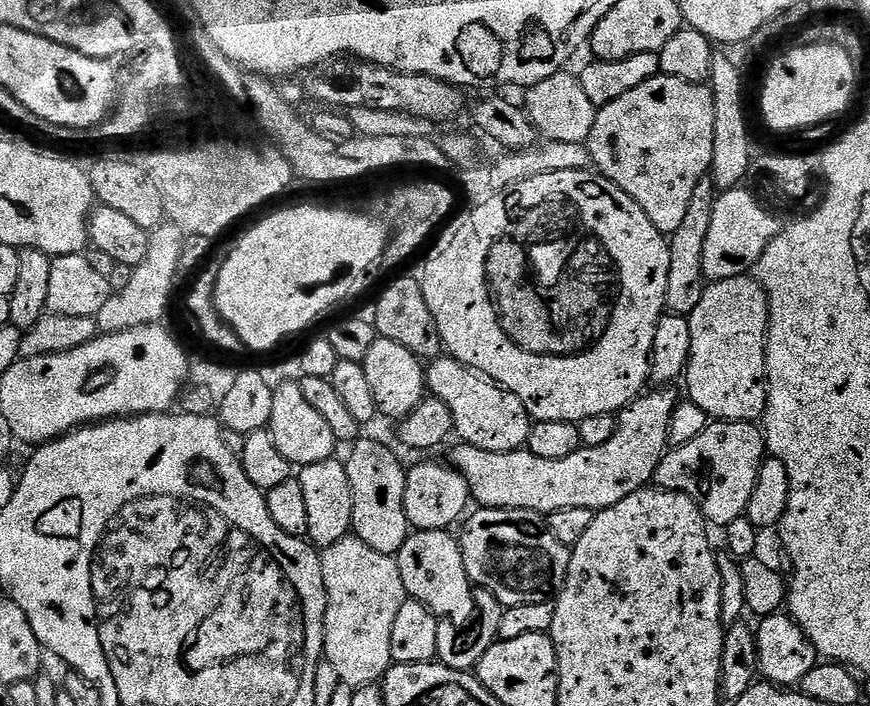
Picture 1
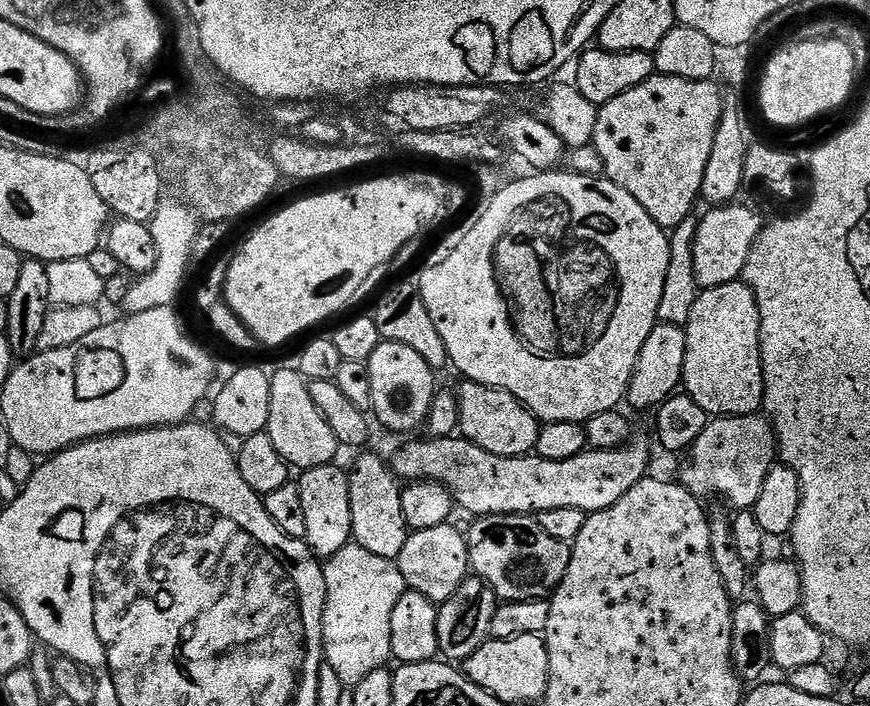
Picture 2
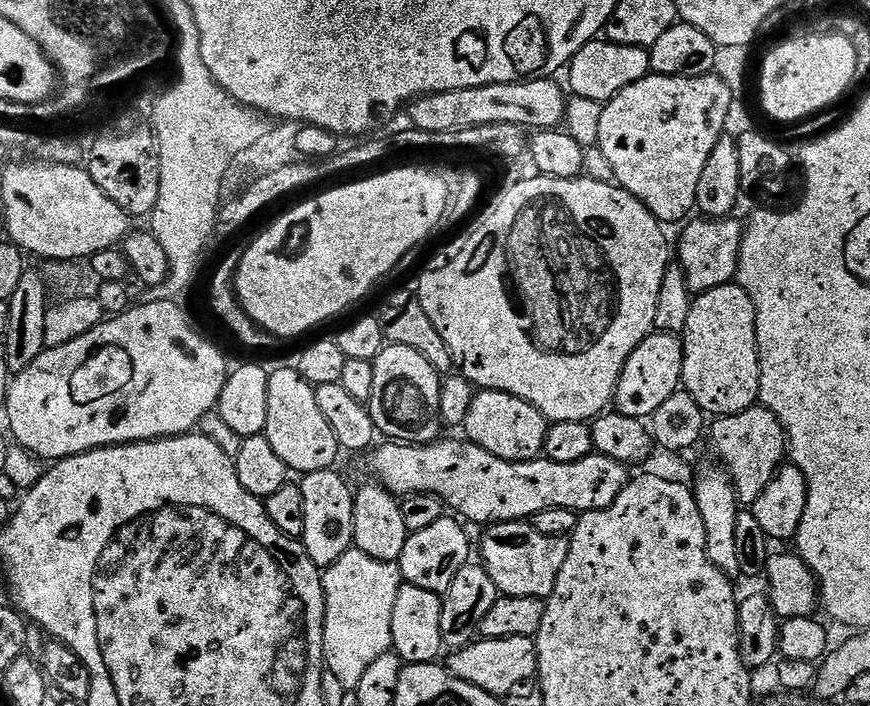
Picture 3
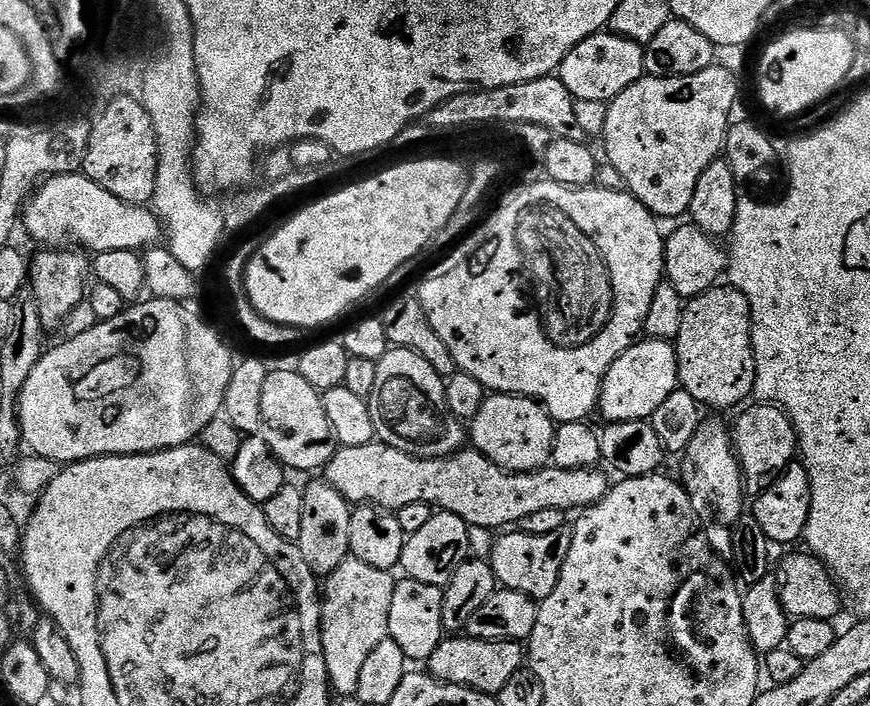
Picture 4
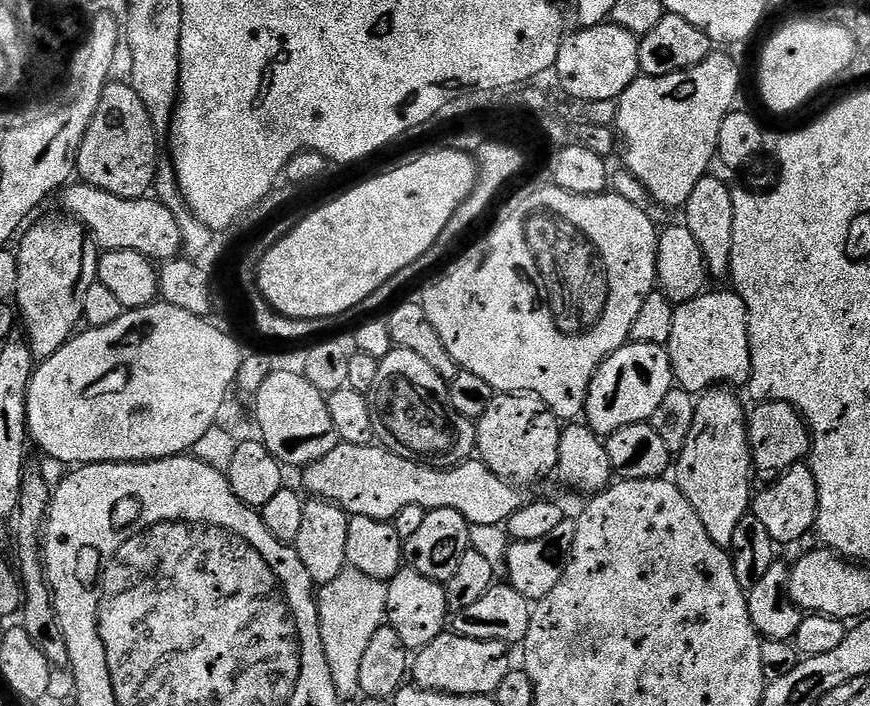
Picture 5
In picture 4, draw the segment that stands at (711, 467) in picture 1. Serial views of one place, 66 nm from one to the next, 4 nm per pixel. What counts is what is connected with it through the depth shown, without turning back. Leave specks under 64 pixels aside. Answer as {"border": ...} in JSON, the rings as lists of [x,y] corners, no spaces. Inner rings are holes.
{"border":[[[756,402],[753,405],[753,408],[745,407],[736,425],[733,423],[730,428],[732,443],[736,445],[736,456],[740,460],[740,470],[749,485],[775,477],[798,456],[796,427],[790,417],[774,404]]]}

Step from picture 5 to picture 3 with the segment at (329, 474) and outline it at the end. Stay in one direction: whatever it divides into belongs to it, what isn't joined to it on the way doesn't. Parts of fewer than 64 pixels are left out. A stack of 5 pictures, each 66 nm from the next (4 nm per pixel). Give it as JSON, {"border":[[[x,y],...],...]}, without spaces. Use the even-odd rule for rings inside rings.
{"border":[[[441,438],[434,444],[384,442],[384,445],[381,443],[371,449],[370,455],[367,457],[367,459],[369,458],[368,464],[372,467],[373,474],[377,476],[373,477],[378,481],[380,487],[392,493],[393,496],[397,498],[436,496],[442,501],[445,509],[451,510],[457,517],[467,521],[469,525],[480,524],[479,526],[501,524],[511,520],[527,521],[529,518],[537,516],[542,510],[551,508],[568,508],[577,514],[597,512],[610,506],[614,502],[614,498],[618,498],[621,490],[628,485],[630,479],[629,469],[625,465],[614,462],[614,458],[606,458],[599,454],[587,456],[578,462],[554,462],[547,458],[510,462],[490,454],[490,450],[482,450],[482,446],[471,444],[467,438],[459,439]]]}

